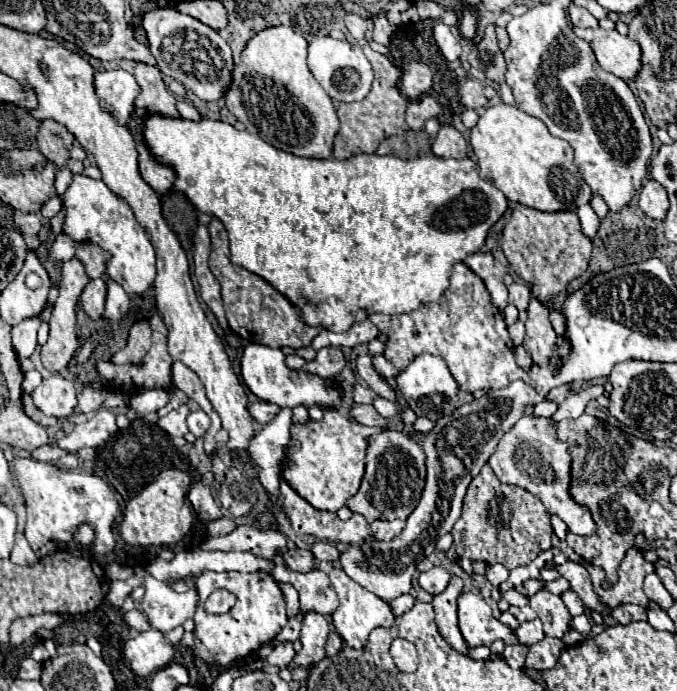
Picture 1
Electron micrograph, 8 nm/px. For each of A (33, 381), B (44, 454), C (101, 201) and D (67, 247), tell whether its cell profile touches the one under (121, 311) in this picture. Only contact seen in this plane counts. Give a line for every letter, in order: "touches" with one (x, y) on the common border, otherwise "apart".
A: apart
B: apart
C: touches (121, 286)
D: apart

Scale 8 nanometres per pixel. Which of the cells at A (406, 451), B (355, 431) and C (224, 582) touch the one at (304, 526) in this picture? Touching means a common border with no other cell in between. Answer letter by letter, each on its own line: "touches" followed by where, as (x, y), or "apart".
A: touches (362, 515)
B: touches (305, 498)
C: apart

